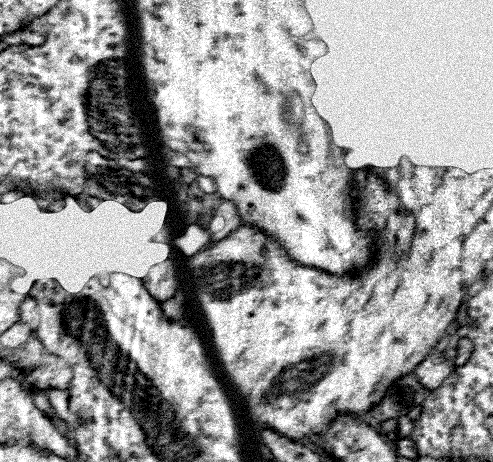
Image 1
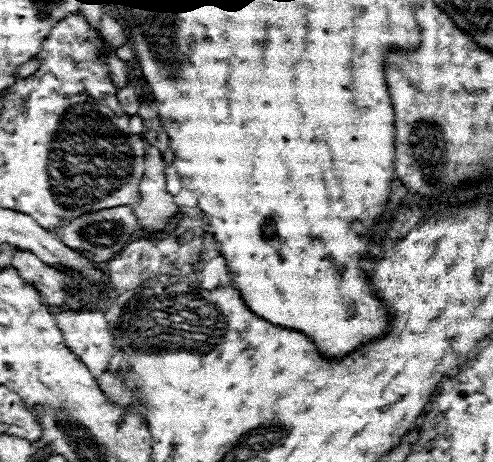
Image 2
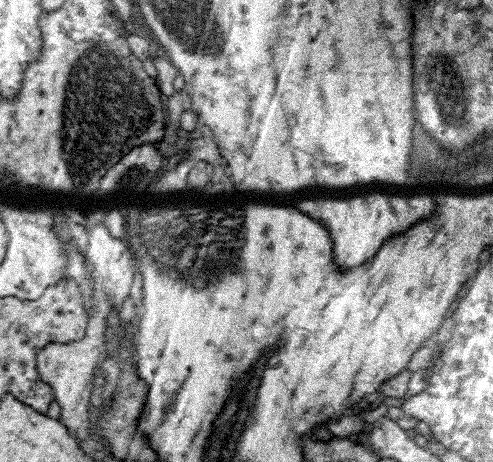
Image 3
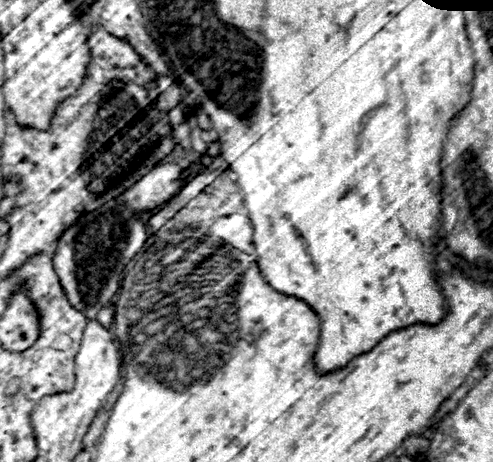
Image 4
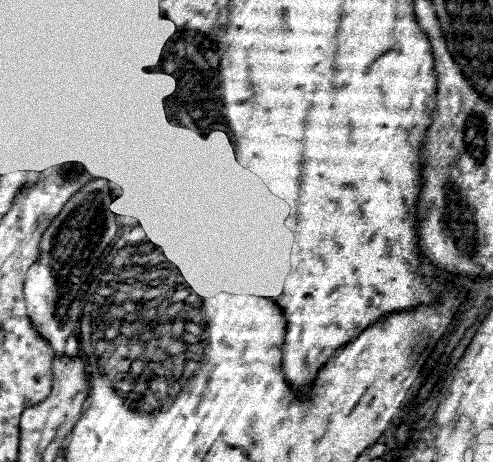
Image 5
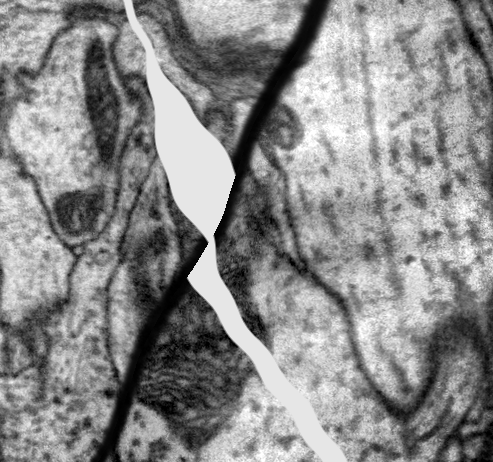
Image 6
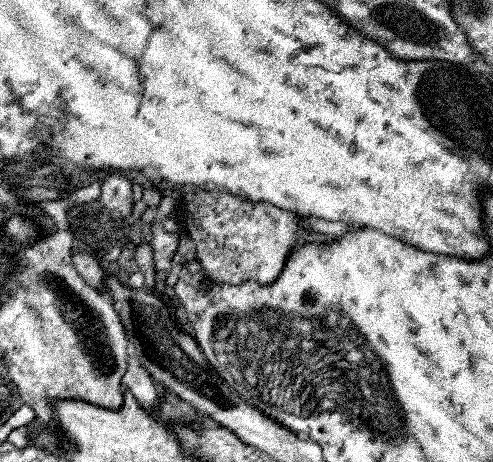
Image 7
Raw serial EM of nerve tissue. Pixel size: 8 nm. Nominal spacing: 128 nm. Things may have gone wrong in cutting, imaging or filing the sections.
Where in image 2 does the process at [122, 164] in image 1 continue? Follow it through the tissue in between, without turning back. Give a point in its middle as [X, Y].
[99, 236]

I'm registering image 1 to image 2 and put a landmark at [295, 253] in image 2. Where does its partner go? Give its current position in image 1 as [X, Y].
[302, 196]

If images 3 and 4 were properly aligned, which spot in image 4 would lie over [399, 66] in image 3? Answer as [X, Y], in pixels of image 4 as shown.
[422, 127]

